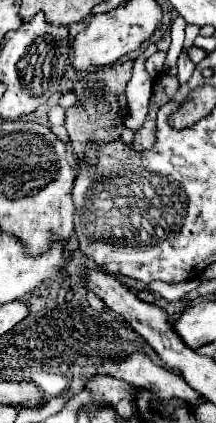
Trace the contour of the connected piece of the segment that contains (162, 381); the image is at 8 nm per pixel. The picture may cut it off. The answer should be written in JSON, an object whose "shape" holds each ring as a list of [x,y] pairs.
{"shape":[[[140,352],[132,354],[128,360],[122,360],[118,364],[104,364],[98,368],[96,374],[126,380],[128,384],[154,392],[154,396],[160,396],[162,400],[180,398],[184,402],[194,402],[196,398],[200,398],[200,394],[192,390],[182,376],[162,366],[156,366]]]}

